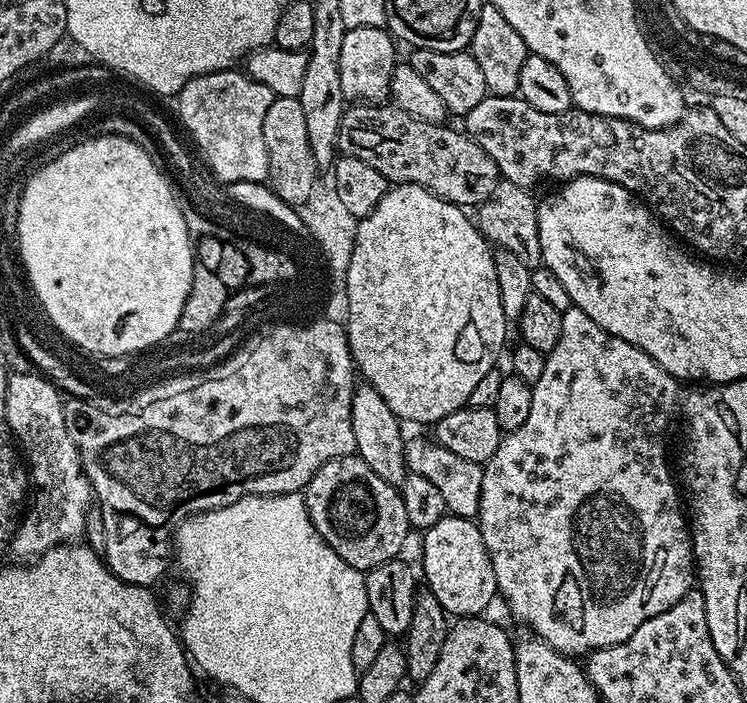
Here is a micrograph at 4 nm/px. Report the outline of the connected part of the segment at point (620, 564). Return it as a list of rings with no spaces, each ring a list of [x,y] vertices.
[[[575,306],[567,308],[566,311],[562,312],[562,335],[558,337],[558,346],[554,346],[554,350],[546,353],[542,378],[538,378],[538,382],[532,385],[530,414],[526,417],[526,422],[522,422],[522,426],[518,426],[518,430],[501,435],[498,450],[494,450],[494,458],[490,458],[482,466],[484,473],[482,474],[482,498],[480,499],[478,523],[482,538],[486,542],[486,550],[490,554],[490,562],[494,566],[496,591],[502,600],[504,596],[514,619],[521,620],[528,627],[525,629],[531,635],[539,636],[541,640],[547,642],[554,650],[561,652],[563,656],[584,658],[587,657],[588,653],[596,652],[600,648],[614,646],[618,642],[626,642],[626,638],[630,638],[630,634],[634,634],[634,630],[638,630],[638,626],[642,626],[642,622],[670,610],[670,606],[674,606],[674,602],[678,602],[694,586],[694,557],[692,555],[690,524],[686,519],[685,509],[682,507],[682,492],[674,479],[673,465],[672,468],[668,465],[668,431],[672,428],[672,419],[678,416],[678,405],[682,400],[680,388],[682,388],[681,381],[677,380],[675,376],[671,376],[666,370],[662,370],[662,366],[658,366],[658,362],[654,362],[654,358],[650,358],[645,352],[638,350],[638,346],[630,346],[630,342],[622,342],[622,338],[614,338],[614,334],[602,330],[602,326],[598,326],[598,322],[594,322],[594,318],[590,318],[590,314],[586,314],[581,308]]]

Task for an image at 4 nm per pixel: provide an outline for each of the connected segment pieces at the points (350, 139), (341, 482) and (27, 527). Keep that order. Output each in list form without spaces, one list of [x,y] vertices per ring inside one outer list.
[[[388,102],[378,104],[353,103],[345,107],[344,117],[340,123],[337,149],[345,156],[362,158],[366,166],[374,166],[392,184],[417,184],[430,190],[435,196],[448,200],[451,204],[461,206],[479,206],[485,204],[494,194],[494,190],[502,182],[502,177],[494,158],[482,150],[482,146],[475,144],[463,131],[455,132],[444,124],[422,122],[400,108]]]
[[[353,454],[328,460],[314,478],[310,478],[302,495],[314,530],[318,530],[342,562],[365,573],[369,568],[382,566],[382,562],[390,562],[401,555],[410,525],[400,489],[378,478],[360,456]]]
[[[32,372],[9,375],[6,386],[6,422],[8,431],[14,437],[23,459],[26,461],[26,476],[30,481],[30,499],[26,511],[21,515],[10,541],[11,551],[24,558],[32,558],[41,552],[57,548],[59,544],[76,542],[84,532],[84,515],[88,512],[88,503],[93,503],[94,493],[88,476],[80,461],[78,450],[68,436],[64,421],[65,401],[60,400],[61,393],[51,380]]]

